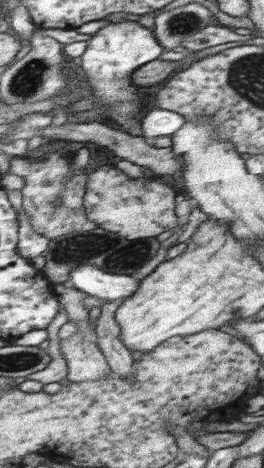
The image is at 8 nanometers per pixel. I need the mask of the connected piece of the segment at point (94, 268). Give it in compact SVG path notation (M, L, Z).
M96 264L79 266L72 272L71 279L79 290L100 298L102 304L125 302L139 290L141 284L141 280L133 275L113 274Z

